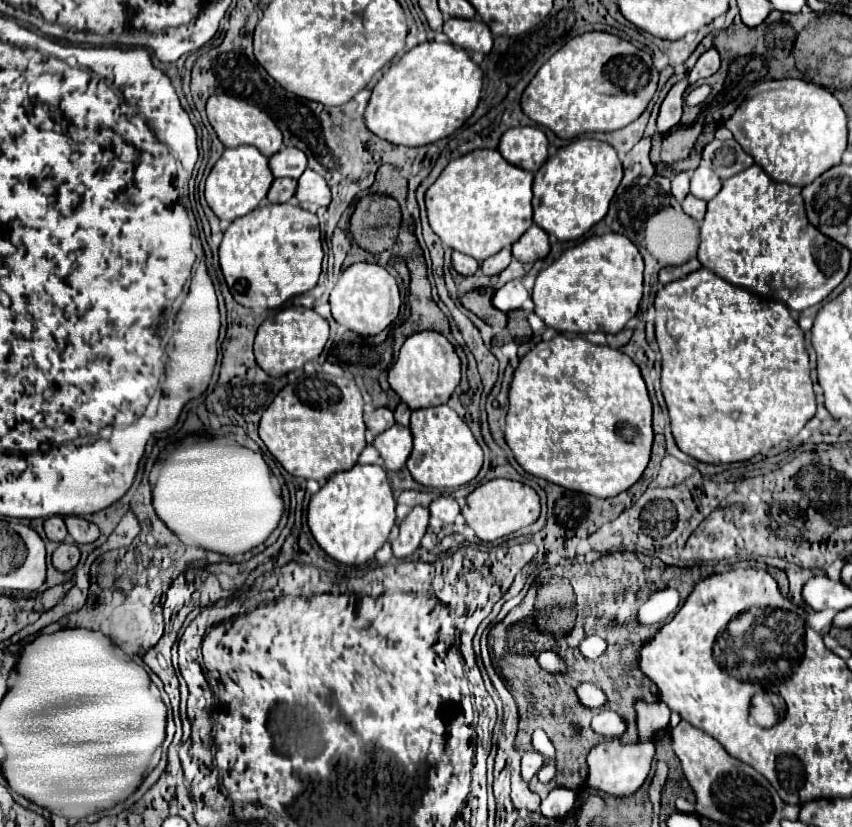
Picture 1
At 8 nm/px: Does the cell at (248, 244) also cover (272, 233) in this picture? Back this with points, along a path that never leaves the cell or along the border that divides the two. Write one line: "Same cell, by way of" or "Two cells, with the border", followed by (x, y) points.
Same cell, by way of (260, 236)

